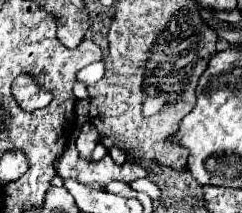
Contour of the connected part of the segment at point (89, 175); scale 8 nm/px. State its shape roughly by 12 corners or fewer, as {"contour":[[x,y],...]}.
{"contour":[[75,140],[55,160],[57,176],[83,184],[107,186],[113,180],[131,184],[147,178],[137,162],[115,164],[83,160]]}

